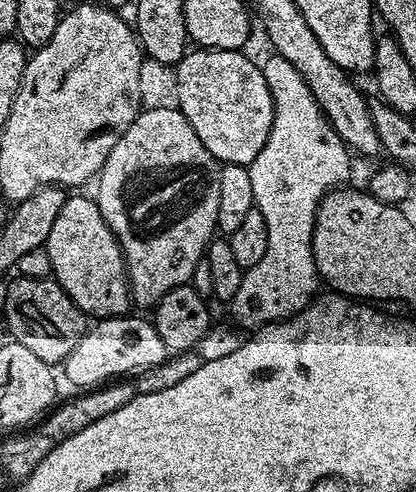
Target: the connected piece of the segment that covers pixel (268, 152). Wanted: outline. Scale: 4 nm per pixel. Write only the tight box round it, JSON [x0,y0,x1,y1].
[229,53,353,329]

